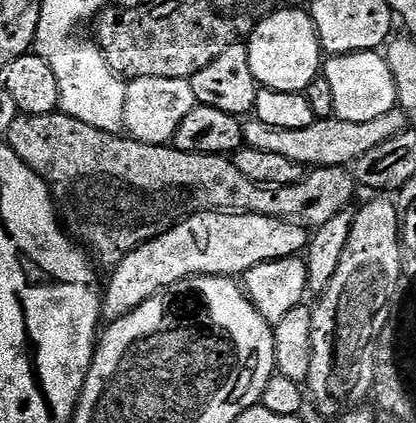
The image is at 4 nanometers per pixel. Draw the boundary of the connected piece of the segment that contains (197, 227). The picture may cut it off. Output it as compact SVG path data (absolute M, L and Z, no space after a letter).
M198 211L180 221L173 229L161 233L156 239L150 239L137 249L133 249L110 272L111 280L106 280L103 297L103 319L114 321L125 317L133 309L137 309L149 297L153 297L165 287L172 287L182 279L191 279L194 275L226 275L242 277L253 265L261 265L274 259L289 259L306 252L309 242L308 228L302 223L293 223L290 219L265 217L264 215L248 215L230 211Z

